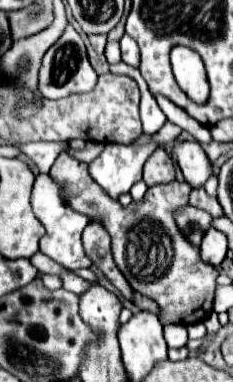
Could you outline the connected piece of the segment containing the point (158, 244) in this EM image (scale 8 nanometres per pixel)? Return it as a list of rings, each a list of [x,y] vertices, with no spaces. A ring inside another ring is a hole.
[[[62,151],[50,169],[50,175],[64,185],[64,197],[70,207],[78,213],[88,215],[92,221],[98,221],[106,227],[112,237],[112,251],[118,269],[128,279],[130,287],[150,299],[160,307],[162,325],[182,323],[192,325],[204,321],[212,313],[214,289],[216,289],[216,267],[200,261],[198,247],[194,247],[178,229],[174,221],[174,211],[188,205],[188,195],[192,187],[188,183],[168,183],[154,185],[146,191],[142,201],[122,207],[118,201],[112,201],[88,175],[88,165],[72,159]],[[148,277],[160,277],[158,281],[148,281]]]

